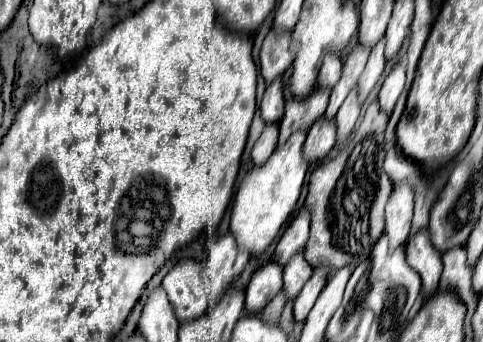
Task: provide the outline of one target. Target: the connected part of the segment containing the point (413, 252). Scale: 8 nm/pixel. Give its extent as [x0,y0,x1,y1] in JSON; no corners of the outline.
[406,230,442,298]

